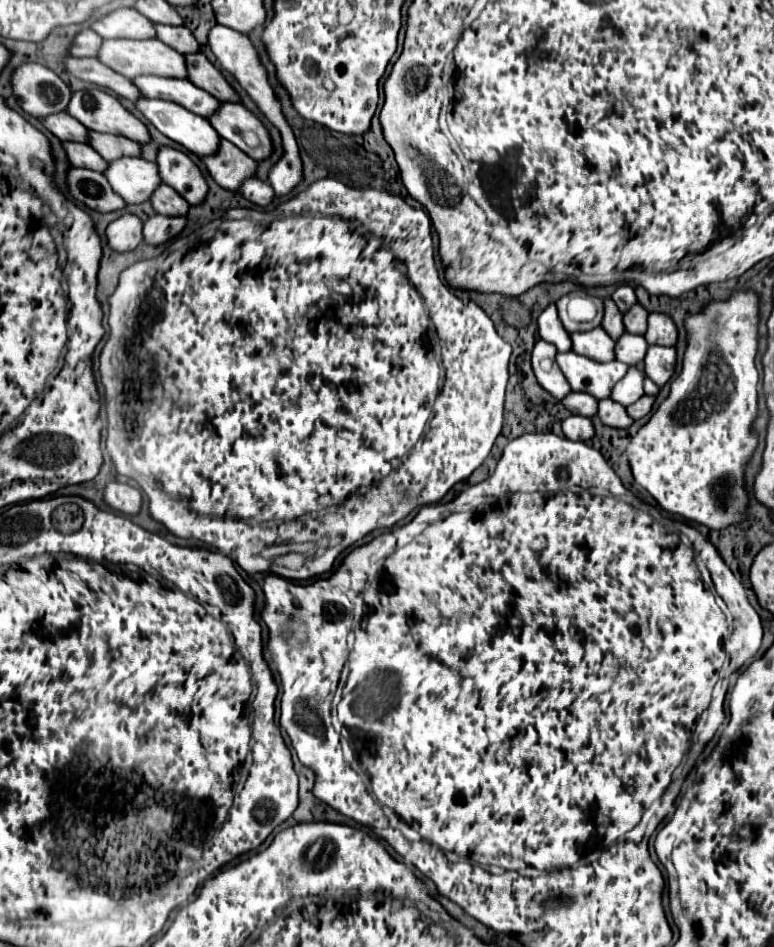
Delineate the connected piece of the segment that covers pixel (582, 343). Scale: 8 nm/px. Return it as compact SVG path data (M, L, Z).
M596 327L592 331L586 333L572 333L572 343L574 343L574 351L578 355L590 357L594 361L614 361L614 341L610 339L610 335L606 335L606 331L602 331L602 327Z

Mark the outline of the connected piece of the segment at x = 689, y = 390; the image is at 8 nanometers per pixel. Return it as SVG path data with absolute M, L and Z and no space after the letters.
M752 291L734 293L724 303L712 303L686 321L688 349L680 377L672 383L668 399L628 445L628 461L638 485L642 485L670 513L702 523L710 529L726 527L746 519L744 465L756 449L752 421L758 413L758 371L754 365L758 349L758 297Z

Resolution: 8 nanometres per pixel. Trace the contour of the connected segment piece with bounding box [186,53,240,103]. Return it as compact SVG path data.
M204 53L186 55L188 63L188 79L196 83L196 87L208 91L222 103L238 103L240 95L230 87L230 83L224 79L220 69L216 69Z

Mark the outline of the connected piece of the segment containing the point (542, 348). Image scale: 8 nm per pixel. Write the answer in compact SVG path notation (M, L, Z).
M540 339L532 351L532 367L534 367L538 383L550 395L554 395L558 401L562 401L568 393L572 393L572 387L568 385L566 377L562 375L558 363L556 363L556 353L558 351L554 345Z

